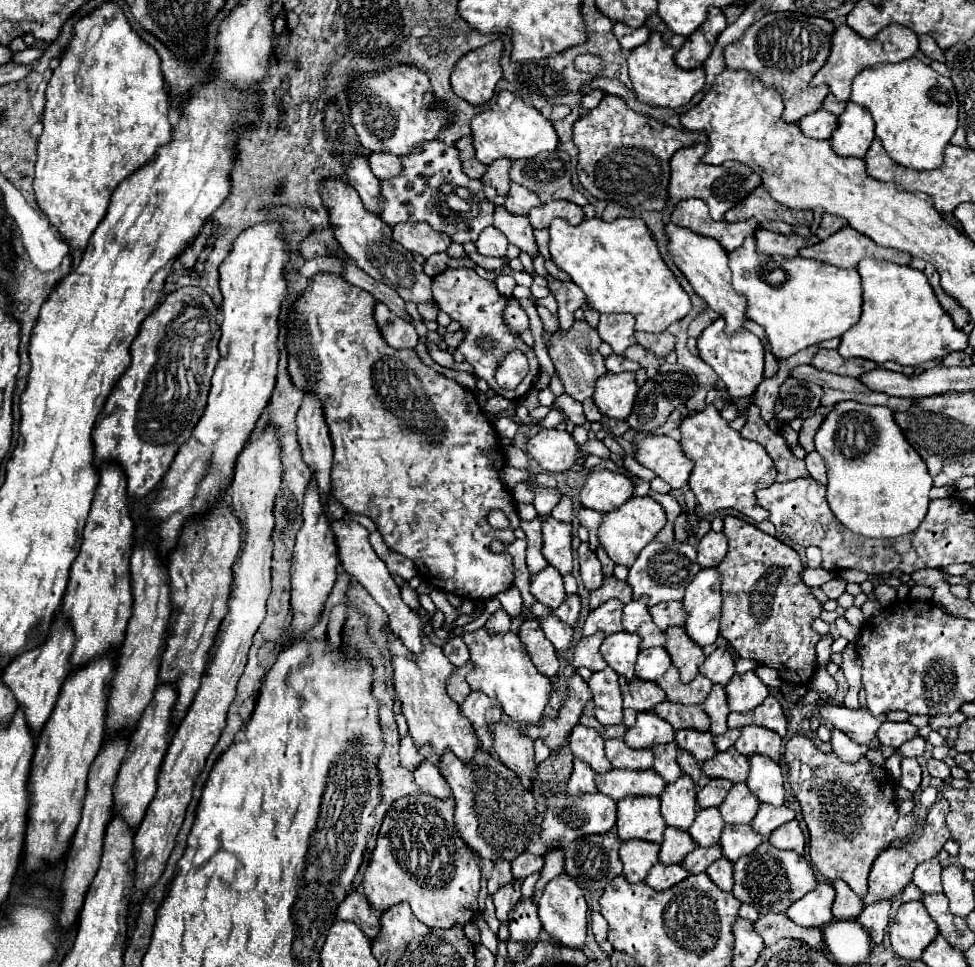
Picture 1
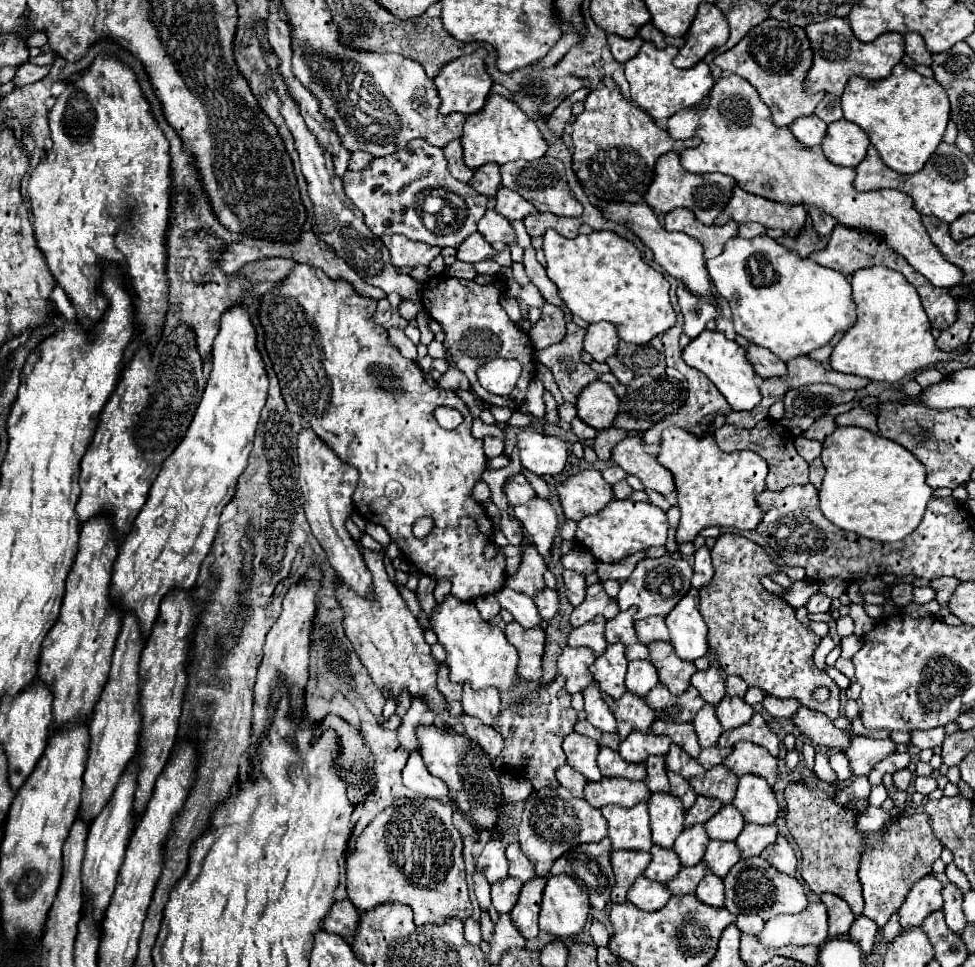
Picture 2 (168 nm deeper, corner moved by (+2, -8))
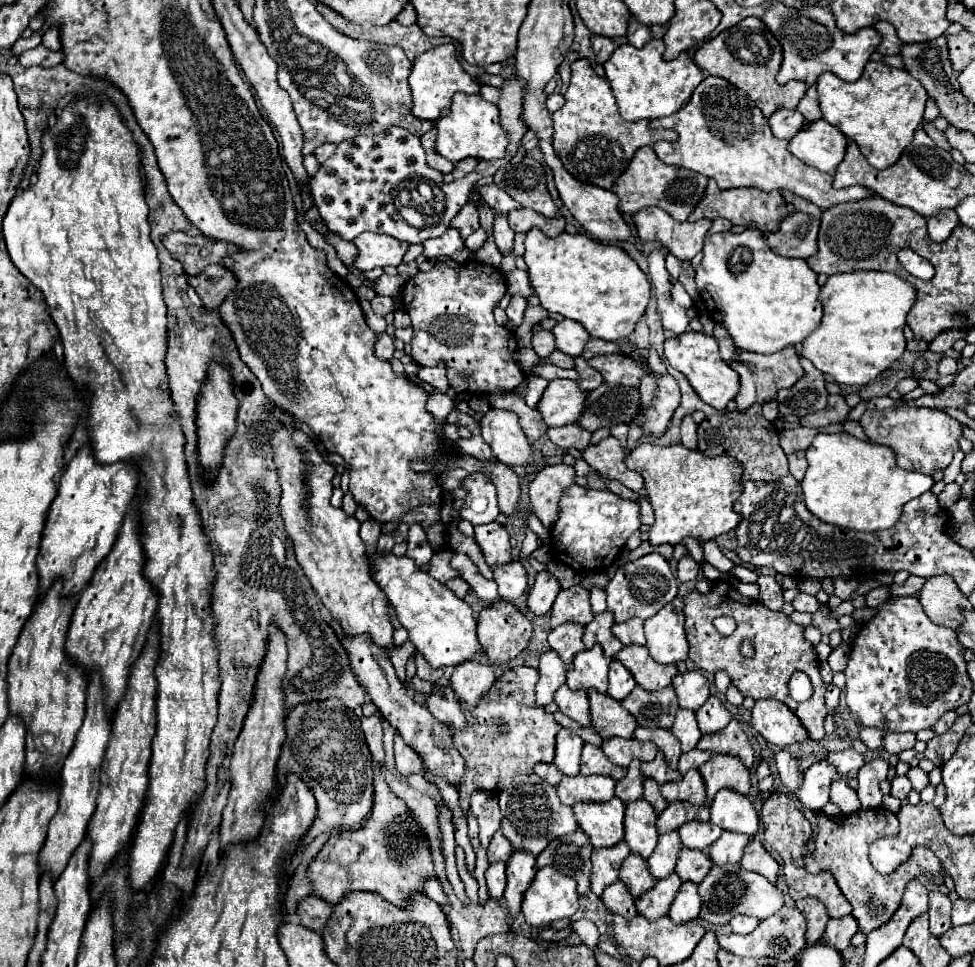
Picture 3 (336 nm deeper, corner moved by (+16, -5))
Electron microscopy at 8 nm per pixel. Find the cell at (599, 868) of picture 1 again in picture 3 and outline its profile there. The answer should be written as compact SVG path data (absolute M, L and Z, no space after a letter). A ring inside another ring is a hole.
M574 831L572 835L564 835L554 839L538 857L536 867L554 867L556 871L572 877L578 883L578 893L586 895L590 891L590 875L592 875L592 843L584 831Z

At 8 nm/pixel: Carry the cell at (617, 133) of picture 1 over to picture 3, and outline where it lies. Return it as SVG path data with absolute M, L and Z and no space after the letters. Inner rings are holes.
M578 59L572 63L572 81L564 93L564 99L564 107L552 113L554 149L564 163L564 169L582 183L612 189L640 147L678 139L676 131L652 129L648 121L624 121L618 113L616 97L612 95L608 81L596 75L588 59Z

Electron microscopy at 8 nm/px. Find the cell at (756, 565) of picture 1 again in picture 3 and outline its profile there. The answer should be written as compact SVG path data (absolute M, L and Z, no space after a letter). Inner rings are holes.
M722 579L712 581L712 587L708 593L700 593L698 589L692 589L684 597L684 615L686 615L686 637L690 643L690 659L706 673L726 671L732 679L732 685L740 689L744 697L758 699L775 699L786 703L798 717L804 721L804 727L810 733L810 739L820 741L826 733L822 729L822 721L826 717L826 683L820 677L820 665L816 657L816 649L806 641L804 627L790 621L788 615L782 611L770 611L758 601L740 599L734 601L734 587ZM720 615L730 615L736 619L736 631L732 637L724 637L716 631L714 619ZM742 641L750 641L754 645L754 655L746 659L740 653ZM804 671L814 685L814 695L806 703L796 703L788 695L788 681L792 673Z

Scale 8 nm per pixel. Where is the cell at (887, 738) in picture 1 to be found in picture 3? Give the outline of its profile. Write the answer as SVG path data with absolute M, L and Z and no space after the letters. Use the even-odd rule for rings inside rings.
M820 759L814 765L810 765L804 773L804 783L798 789L796 797L804 809L820 811L828 801L830 793L830 783L832 777L836 775L836 767L828 763L828 759Z

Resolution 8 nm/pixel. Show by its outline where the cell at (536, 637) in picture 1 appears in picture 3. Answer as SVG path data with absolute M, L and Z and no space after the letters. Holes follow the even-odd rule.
M498 599L478 615L478 641L488 659L504 665L518 657L532 637L532 623L510 601Z

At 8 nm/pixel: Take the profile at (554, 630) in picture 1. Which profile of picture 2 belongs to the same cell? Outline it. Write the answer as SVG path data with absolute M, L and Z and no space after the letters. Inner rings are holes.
M504 586L502 590L498 590L498 594L494 594L498 604L502 608L506 608L516 622L520 622L524 628L534 628L534 626L542 626L542 618L538 616L538 610L532 602L530 596L526 594L518 594L516 590L510 590L508 586Z

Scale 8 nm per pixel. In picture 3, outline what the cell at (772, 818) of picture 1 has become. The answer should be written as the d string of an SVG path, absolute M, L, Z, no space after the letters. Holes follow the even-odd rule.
M724 831L720 839L710 849L710 859L714 865L726 865L726 863L738 863L744 855L744 849L752 837L736 831Z

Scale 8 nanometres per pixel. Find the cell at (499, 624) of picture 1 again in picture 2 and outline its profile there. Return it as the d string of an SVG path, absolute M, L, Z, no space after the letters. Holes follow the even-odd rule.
M494 594L478 598L478 600L476 600L476 608L478 608L478 612L480 612L480 616L482 616L484 620L492 620L492 618L500 612L500 604L496 602Z

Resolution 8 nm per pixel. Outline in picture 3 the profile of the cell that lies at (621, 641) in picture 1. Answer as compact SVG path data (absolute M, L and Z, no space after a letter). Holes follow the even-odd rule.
M594 645L592 649L580 651L572 663L572 669L568 671L566 685L574 691L578 689L596 689L606 691L608 689L608 667L610 661L600 645Z

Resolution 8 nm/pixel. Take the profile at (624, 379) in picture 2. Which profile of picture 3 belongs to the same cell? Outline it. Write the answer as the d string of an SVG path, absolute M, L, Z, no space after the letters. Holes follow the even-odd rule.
M582 355L576 357L574 361L576 361L576 371L580 373L580 389L582 391L592 391L592 389L596 389L596 387L602 385L604 379L602 379L600 371L596 371L594 367L590 367L588 361Z

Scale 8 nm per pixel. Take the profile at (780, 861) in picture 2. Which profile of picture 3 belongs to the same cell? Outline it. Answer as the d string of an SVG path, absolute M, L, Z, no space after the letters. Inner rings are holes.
M752 839L744 851L744 857L740 861L740 865L748 871L756 871L764 877L768 877L772 883L776 883L778 877L778 863L774 861L774 857L764 849L764 845L756 839Z

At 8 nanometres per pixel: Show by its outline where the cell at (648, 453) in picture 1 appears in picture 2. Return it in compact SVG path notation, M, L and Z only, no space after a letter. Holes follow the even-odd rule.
M628 436L612 448L612 460L626 474L640 478L646 490L656 490L662 496L674 492L672 474L656 462L656 456L644 452L644 440L638 436Z

